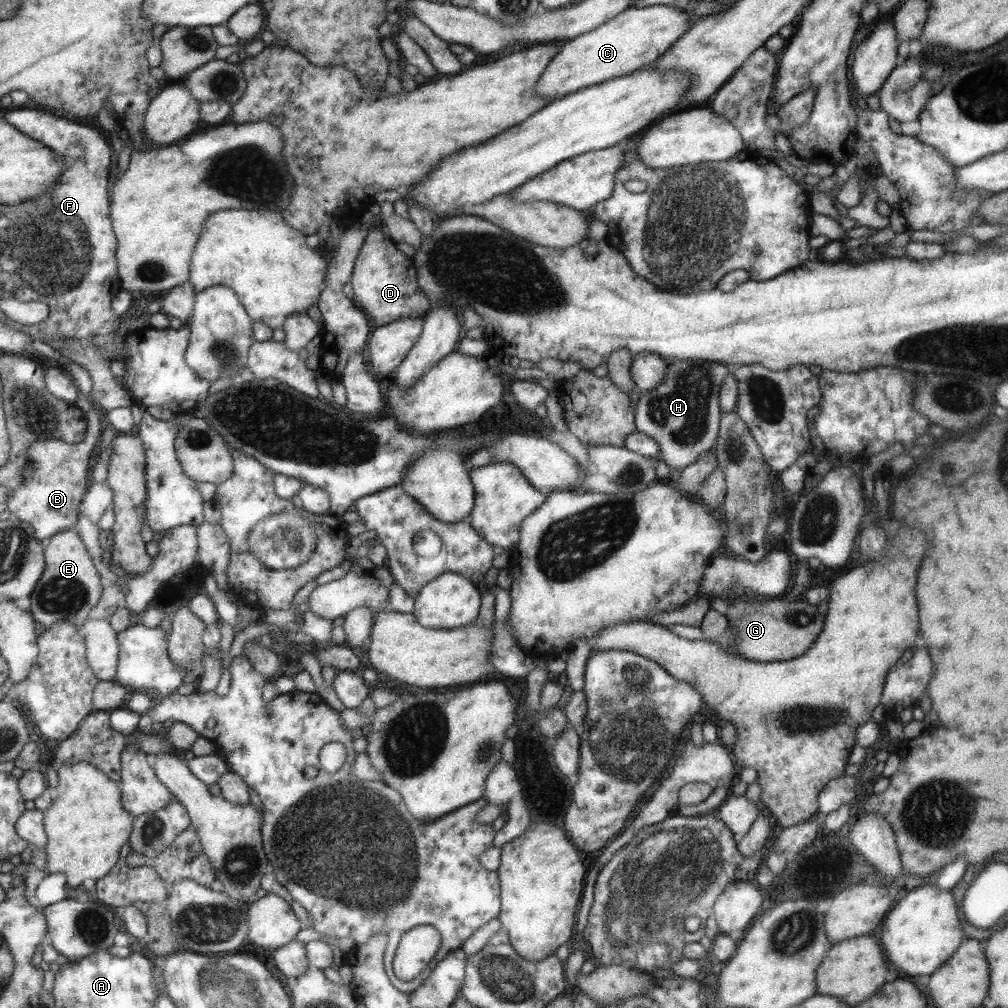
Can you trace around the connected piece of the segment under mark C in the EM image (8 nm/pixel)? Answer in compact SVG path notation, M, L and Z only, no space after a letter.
M630 6L595 30L579 34L565 44L561 42L560 50L537 79L535 92L541 98L547 97L552 101L576 90L651 66L678 38L690 30L693 22L689 13L671 6Z

